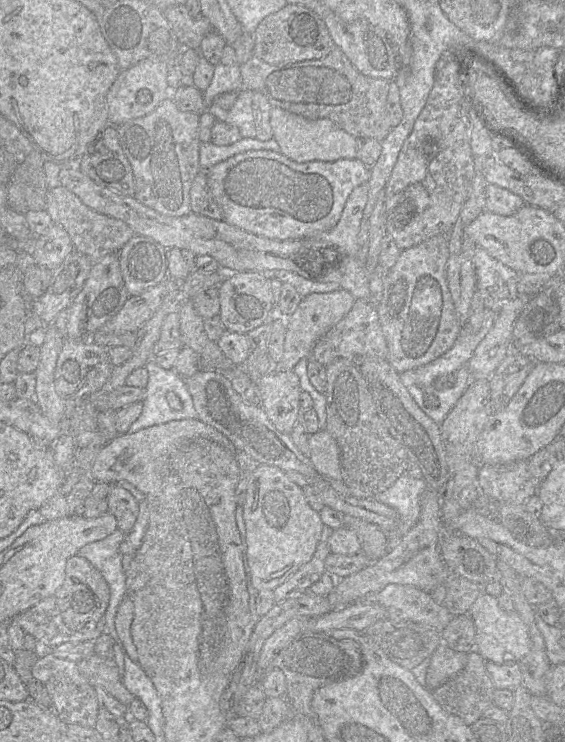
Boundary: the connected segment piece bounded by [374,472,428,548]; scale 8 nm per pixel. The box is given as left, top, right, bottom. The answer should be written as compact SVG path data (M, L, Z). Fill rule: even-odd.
M405 472L390 488L374 498L394 508L400 517L397 531L389 534L389 548L417 522L421 511L420 496L427 487L424 478L415 479Z

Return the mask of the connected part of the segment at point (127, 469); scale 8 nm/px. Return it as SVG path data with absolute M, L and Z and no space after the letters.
M196 419L170 421L153 425L133 434L122 434L107 443L96 456L92 475L96 482L116 484L126 480L146 496L160 490L168 473L168 459L171 453L184 442L205 438L222 447L237 452L230 440L215 428Z

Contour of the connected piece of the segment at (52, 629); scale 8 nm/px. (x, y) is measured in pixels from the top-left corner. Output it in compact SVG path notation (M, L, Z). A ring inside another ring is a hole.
M54 596L44 598L10 621L51 648L65 642L96 641L105 632L104 617L87 622L79 630L69 629L62 619Z

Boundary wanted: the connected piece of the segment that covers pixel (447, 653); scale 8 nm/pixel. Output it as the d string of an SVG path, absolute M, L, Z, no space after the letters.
M442 642L429 659L425 681L426 687L433 692L466 666L468 653L454 651Z

